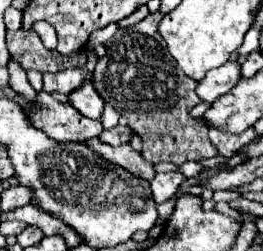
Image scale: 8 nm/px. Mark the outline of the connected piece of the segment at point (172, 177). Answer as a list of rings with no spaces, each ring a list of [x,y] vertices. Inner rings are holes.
[[[175,171],[175,173],[157,173],[155,179],[151,181],[151,191],[153,191],[155,203],[163,203],[163,201],[171,199],[175,195],[175,191],[181,187],[183,181],[185,181],[185,177],[179,171]]]

